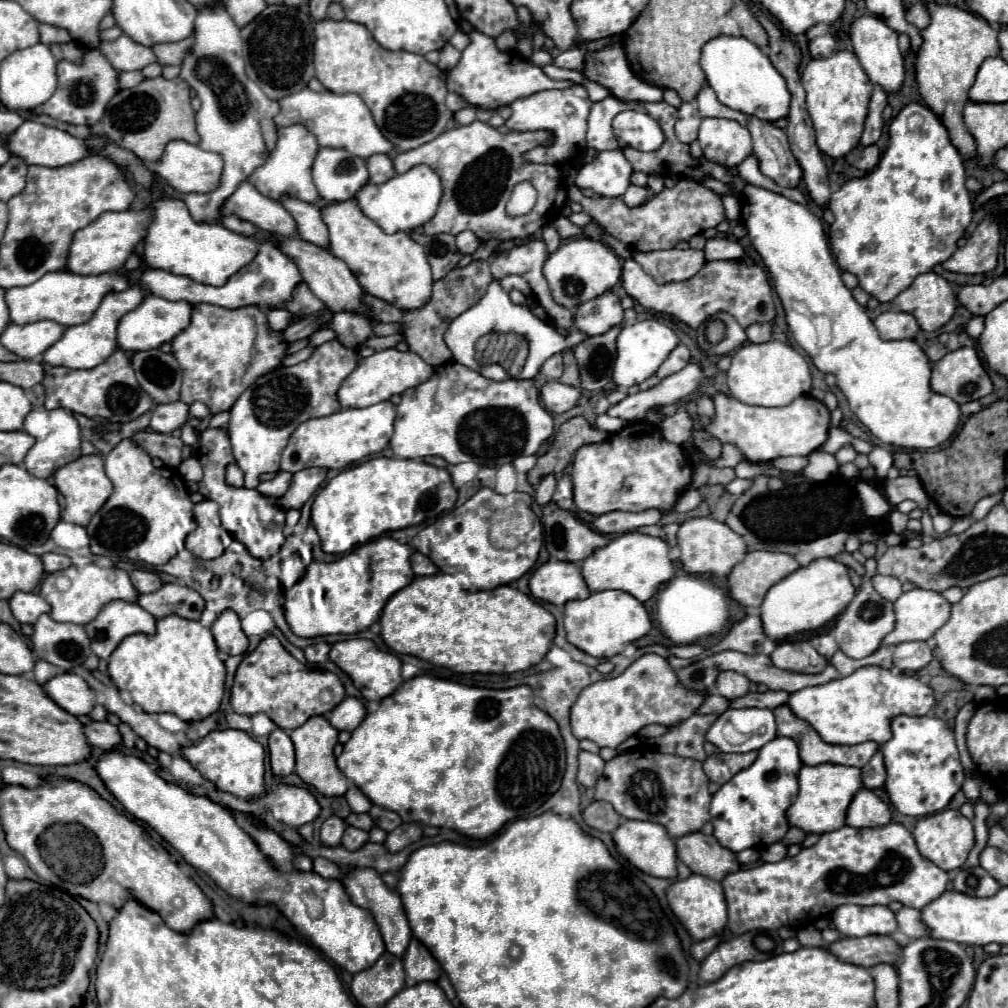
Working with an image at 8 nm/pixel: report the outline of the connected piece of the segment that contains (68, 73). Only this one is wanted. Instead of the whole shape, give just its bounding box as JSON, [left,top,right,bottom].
[41,48,119,126]

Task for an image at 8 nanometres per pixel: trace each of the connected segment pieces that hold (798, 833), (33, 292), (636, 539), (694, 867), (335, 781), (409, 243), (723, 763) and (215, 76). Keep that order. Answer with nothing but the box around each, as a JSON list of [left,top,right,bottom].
[[781,828,805,846],[5,270,129,326],[581,532,673,600],[675,832,741,882],[289,716,349,796],[321,198,433,310],[703,752,757,784],[179,4,267,222]]

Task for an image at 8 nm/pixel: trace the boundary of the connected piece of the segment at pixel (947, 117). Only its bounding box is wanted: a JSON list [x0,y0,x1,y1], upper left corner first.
[915,2,999,160]

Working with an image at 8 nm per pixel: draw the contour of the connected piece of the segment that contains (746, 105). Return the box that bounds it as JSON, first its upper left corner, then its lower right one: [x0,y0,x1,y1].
[701,36,791,122]

